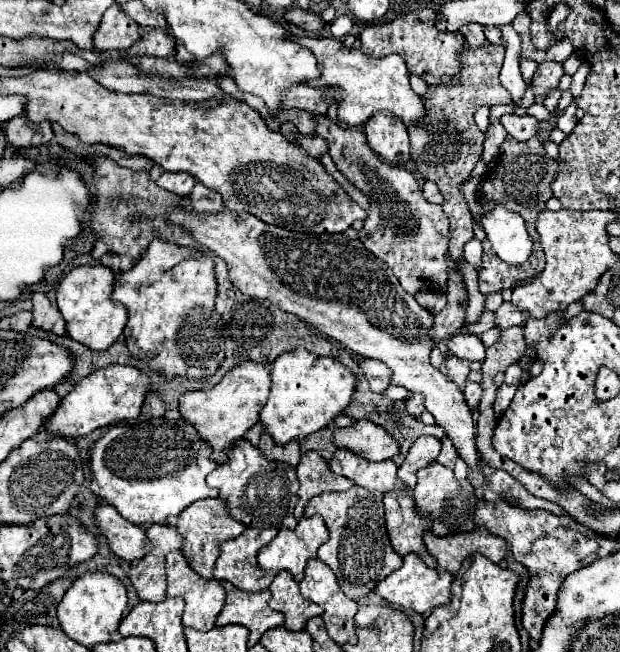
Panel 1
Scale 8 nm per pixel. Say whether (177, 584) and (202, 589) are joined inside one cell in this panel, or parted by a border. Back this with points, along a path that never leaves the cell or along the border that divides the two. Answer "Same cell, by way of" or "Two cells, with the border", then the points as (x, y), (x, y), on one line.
Same cell, by way of (189, 584)

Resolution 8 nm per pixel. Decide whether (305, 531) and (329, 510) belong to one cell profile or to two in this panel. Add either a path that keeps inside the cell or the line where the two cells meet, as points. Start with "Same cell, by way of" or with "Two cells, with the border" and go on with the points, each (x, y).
Two cells, with the border (303, 517), (320, 515), (325, 520), (326, 528), (329, 532), (329, 540), (318, 548), (317, 557)

